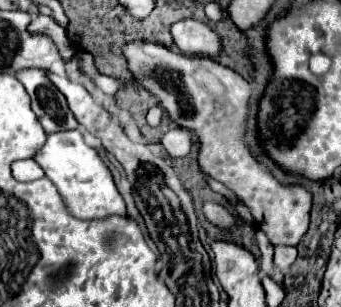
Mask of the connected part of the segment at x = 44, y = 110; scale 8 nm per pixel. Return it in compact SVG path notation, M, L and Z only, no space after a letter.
M21 70L17 76L27 88L33 102L31 108L47 134L77 128L77 124L59 124L59 90L47 78L47 70Z

